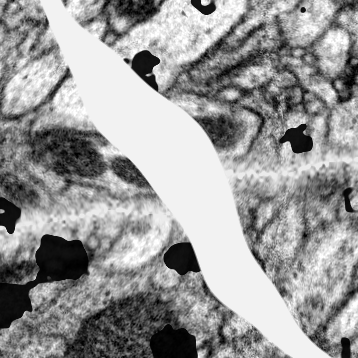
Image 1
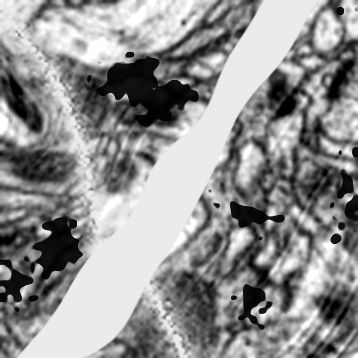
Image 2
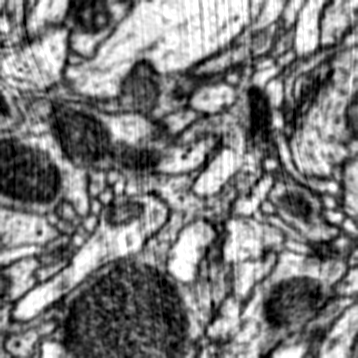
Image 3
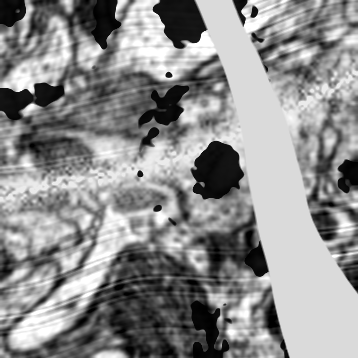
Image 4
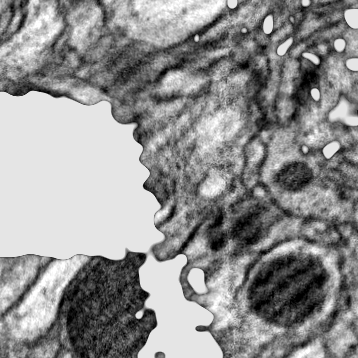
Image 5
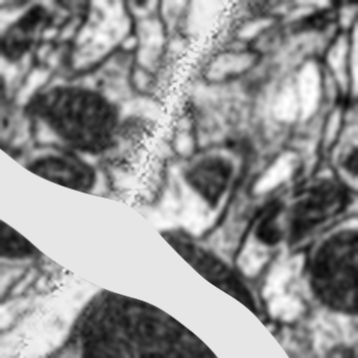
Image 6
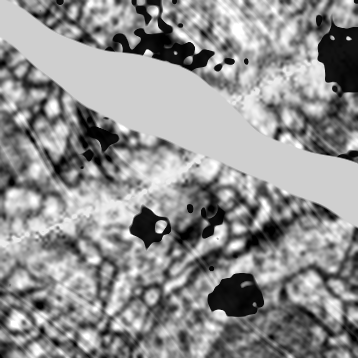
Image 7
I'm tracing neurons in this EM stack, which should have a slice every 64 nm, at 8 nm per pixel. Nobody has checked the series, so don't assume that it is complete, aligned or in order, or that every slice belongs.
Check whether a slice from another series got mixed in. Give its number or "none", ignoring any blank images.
7

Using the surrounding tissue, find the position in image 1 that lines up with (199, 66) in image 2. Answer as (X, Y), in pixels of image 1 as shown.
(236, 77)

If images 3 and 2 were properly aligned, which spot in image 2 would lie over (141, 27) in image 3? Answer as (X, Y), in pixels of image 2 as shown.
(139, 8)

